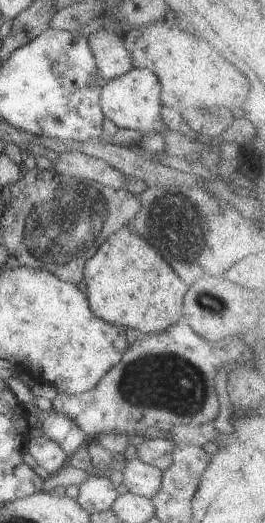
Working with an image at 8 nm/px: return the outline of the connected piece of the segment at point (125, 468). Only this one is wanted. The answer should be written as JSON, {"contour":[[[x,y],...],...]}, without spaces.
{"contour":[[[140,458],[124,460],[122,465],[123,483],[128,487],[128,492],[144,496],[154,497],[162,485],[163,471],[144,463]]]}

